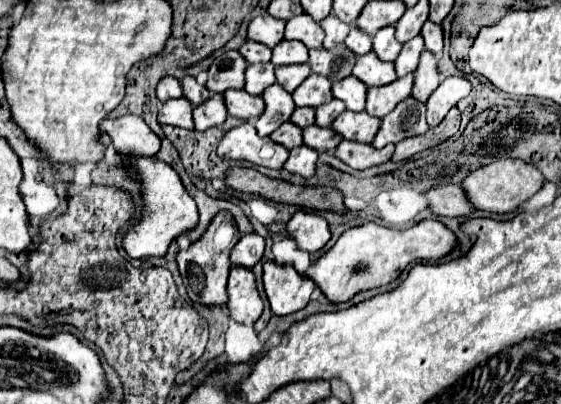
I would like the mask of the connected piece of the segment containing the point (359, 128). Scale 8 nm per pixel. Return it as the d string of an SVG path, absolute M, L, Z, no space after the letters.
M344 111L334 123L332 123L334 131L340 133L344 139L352 139L358 143L372 143L378 127L380 127L380 119L368 115L366 111L356 113L356 111Z

